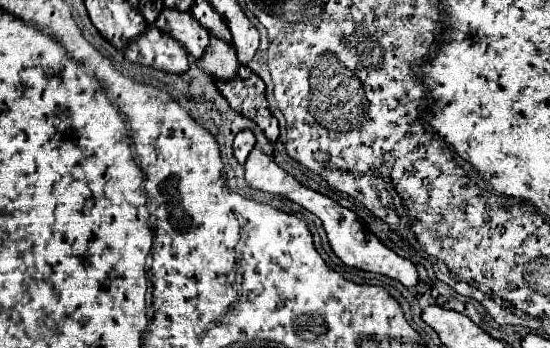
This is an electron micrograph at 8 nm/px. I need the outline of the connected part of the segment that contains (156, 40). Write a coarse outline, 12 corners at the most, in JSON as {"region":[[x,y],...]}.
{"region":[[148,25],[124,47],[128,61],[170,73],[188,69],[186,49]]}

